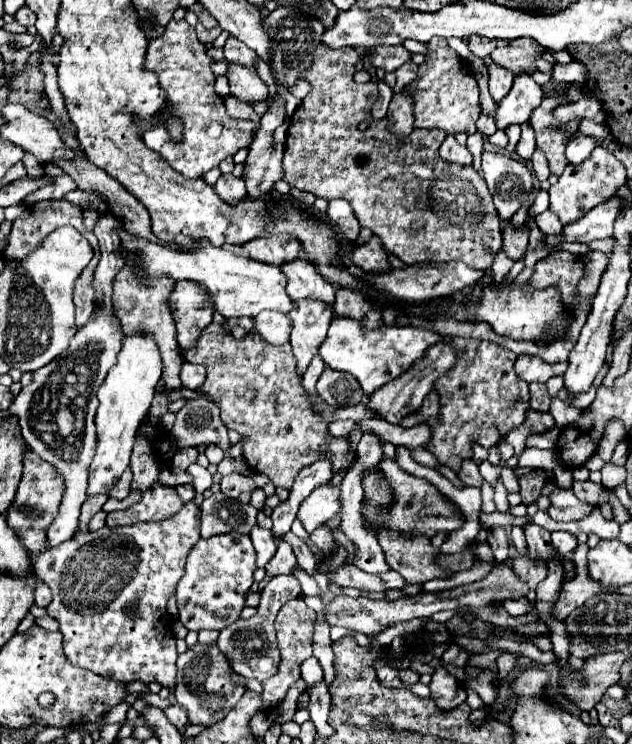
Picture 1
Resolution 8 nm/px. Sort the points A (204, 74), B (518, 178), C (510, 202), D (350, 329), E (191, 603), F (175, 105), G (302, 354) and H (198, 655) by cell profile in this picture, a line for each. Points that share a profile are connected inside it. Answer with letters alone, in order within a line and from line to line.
A F
B C
D
E
G
H

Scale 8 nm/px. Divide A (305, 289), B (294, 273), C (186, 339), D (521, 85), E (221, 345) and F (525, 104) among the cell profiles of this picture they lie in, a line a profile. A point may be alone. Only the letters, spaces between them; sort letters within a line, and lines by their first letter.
A B
C
D F
E

